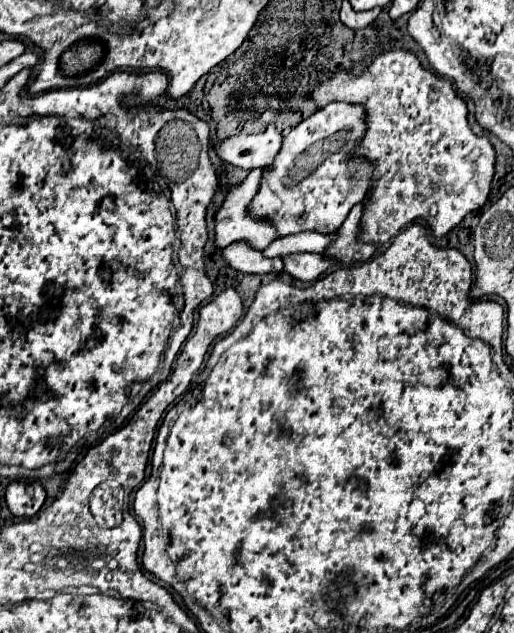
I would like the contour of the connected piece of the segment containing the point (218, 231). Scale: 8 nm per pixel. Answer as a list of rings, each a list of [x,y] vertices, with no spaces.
[[[255,168],[255,170],[249,172],[249,176],[239,186],[235,186],[227,194],[225,204],[221,206],[221,210],[215,216],[215,244],[219,248],[225,248],[227,244],[233,244],[235,240],[247,240],[253,248],[265,250],[273,240],[277,240],[277,228],[275,228],[275,224],[271,220],[265,220],[265,218],[255,218],[251,214],[251,210],[249,210],[251,200],[259,192],[261,178],[263,178],[263,170],[261,168]]]

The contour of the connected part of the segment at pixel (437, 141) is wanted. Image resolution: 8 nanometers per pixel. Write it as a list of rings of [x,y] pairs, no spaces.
[[[393,49],[373,60],[369,70],[361,76],[337,72],[327,84],[321,84],[313,90],[313,98],[319,108],[327,102],[361,102],[367,110],[367,134],[361,146],[353,154],[367,156],[377,160],[373,174],[373,190],[369,204],[363,214],[363,240],[375,242],[377,246],[387,242],[393,234],[407,226],[415,218],[423,218],[431,224],[435,236],[445,236],[453,226],[457,226],[467,212],[477,210],[487,200],[493,178],[495,150],[485,136],[473,134],[467,124],[467,106],[457,96],[451,86],[451,80],[439,78],[433,72],[421,68],[419,60],[405,49]]]

